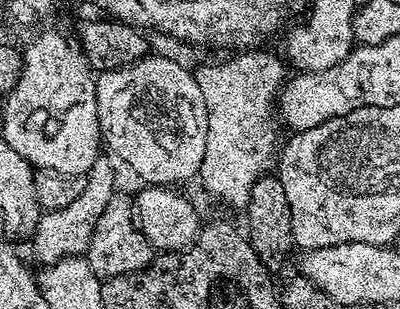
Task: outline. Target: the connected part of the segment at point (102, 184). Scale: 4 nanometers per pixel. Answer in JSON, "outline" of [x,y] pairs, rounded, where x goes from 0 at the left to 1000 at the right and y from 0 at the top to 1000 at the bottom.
{"outline":[[[248,511],[225,534],[213,583],[180,654],[170,654],[170,667],[115,680],[98,696],[95,728],[85,735],[70,777],[75,816],[98,841],[98,858],[113,861],[163,828],[213,819],[235,725],[250,706],[260,667],[290,628],[285,544],[263,511]]]}

